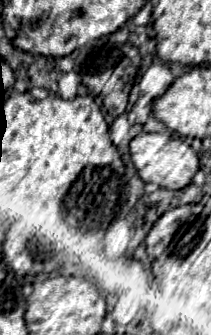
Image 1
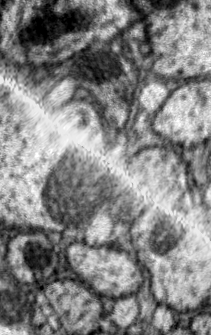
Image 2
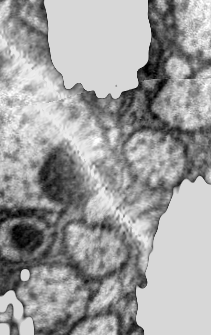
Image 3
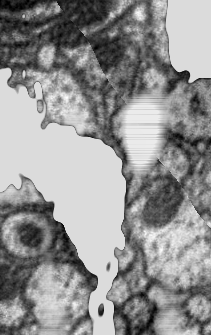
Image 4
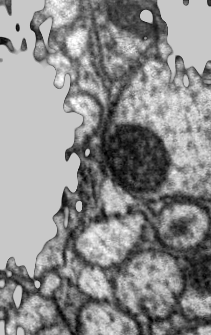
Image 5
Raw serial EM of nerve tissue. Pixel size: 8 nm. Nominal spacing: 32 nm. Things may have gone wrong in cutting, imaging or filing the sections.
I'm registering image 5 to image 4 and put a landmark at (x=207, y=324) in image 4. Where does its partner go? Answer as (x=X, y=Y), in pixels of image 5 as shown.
(x=1, y=311)

